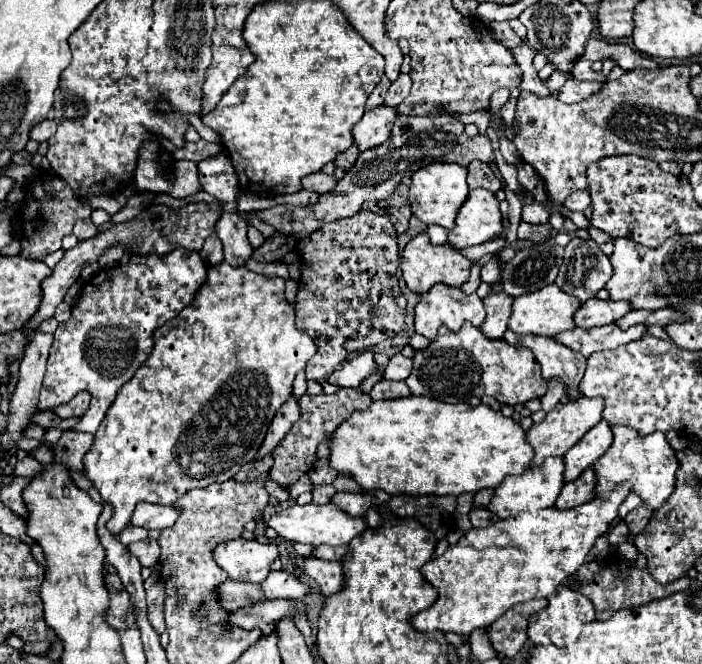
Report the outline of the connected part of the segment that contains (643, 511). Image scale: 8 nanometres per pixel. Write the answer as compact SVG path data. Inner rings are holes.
M642 504L640 508L636 508L636 510L632 510L630 514L626 514L624 522L628 522L628 526L630 526L630 536L628 536L628 540L632 540L640 530L644 530L644 526L646 526L648 520L650 520L650 516L652 516L652 508L646 506L646 504Z

